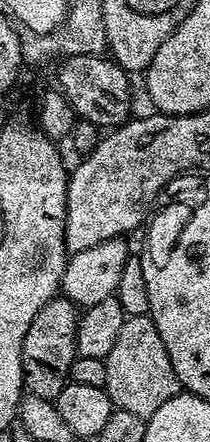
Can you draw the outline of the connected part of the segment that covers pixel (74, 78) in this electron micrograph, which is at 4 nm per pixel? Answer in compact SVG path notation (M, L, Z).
M100 54L73 55L60 61L58 87L69 100L76 115L101 130L112 130L130 119L131 94L128 73L114 59Z

